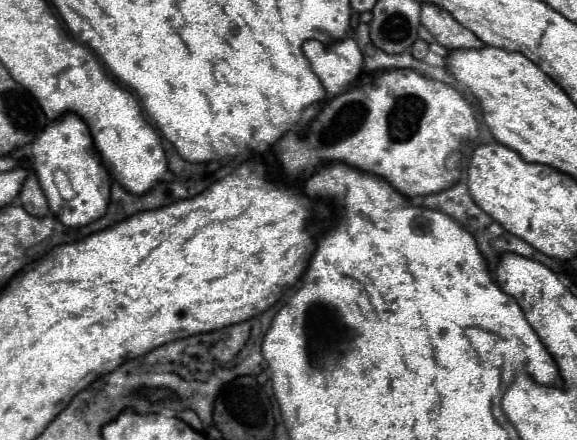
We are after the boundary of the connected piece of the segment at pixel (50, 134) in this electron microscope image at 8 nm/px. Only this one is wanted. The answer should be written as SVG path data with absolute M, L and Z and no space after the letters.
M64 114L56 122L50 122L46 130L42 130L42 134L32 144L31 167L46 194L46 200L50 202L48 206L52 214L64 226L80 228L106 214L110 198L108 174L100 162L98 152L92 150L92 136L88 126L76 114Z

